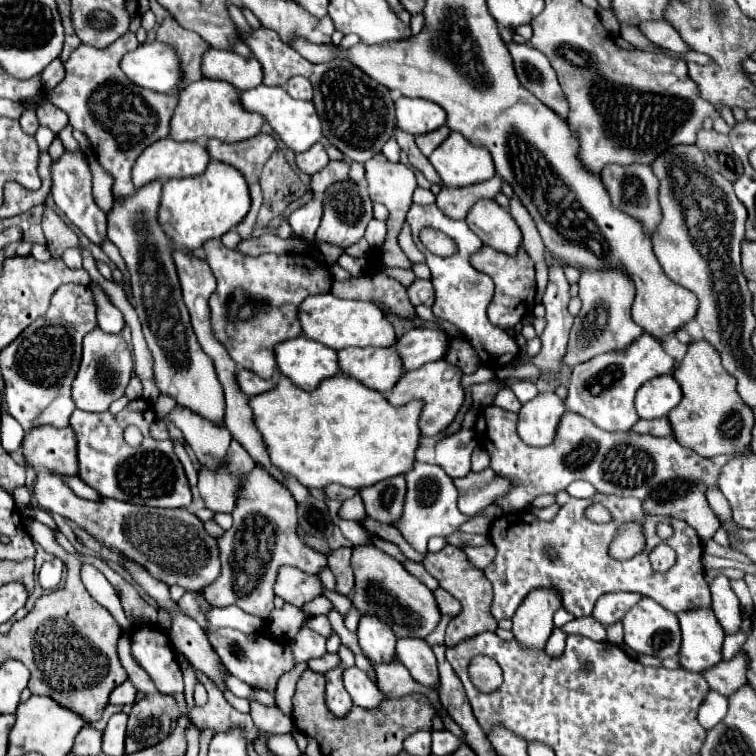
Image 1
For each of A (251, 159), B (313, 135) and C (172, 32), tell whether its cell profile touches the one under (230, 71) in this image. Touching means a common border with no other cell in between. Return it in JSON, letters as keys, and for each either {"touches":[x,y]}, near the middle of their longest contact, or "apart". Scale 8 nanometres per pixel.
{"A":"apart","B":{"touches":[250,87]},"C":{"touches":[200,62]}}

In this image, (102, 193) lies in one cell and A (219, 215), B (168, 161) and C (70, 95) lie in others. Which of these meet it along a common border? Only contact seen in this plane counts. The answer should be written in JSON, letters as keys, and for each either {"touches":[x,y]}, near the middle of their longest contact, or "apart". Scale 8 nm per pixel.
{"A":"apart","B":"apart","C":{"touches":[105,172]}}

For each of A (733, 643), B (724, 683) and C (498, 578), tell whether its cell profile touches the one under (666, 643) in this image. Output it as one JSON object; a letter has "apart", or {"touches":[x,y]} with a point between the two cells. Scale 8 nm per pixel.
{"A":"apart","B":"apart","C":{"touches":[660,605]}}

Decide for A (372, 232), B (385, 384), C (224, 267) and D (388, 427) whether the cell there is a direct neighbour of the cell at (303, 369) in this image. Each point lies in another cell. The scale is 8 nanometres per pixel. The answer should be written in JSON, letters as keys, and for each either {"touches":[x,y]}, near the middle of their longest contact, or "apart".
{"A":"apart","B":{"touches":[337,362]},"C":{"touches":[276,345]},"D":{"touches":[306,389]}}

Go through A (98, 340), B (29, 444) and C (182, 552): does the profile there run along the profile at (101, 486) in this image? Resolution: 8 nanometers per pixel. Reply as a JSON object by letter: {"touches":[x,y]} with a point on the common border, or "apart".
{"A":{"touches":[90,411]},"B":{"touches":[76,447]},"C":{"touches":[142,504]}}

